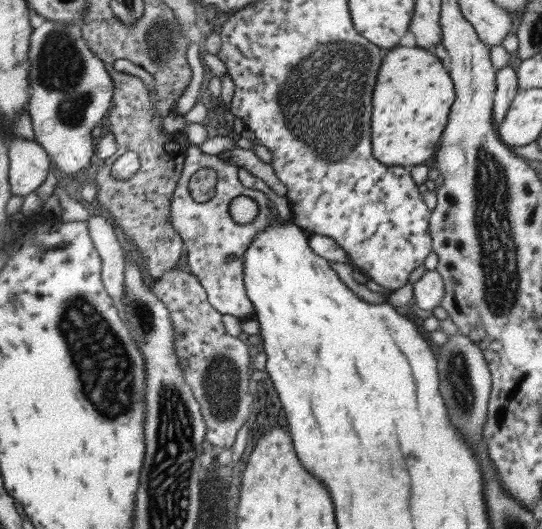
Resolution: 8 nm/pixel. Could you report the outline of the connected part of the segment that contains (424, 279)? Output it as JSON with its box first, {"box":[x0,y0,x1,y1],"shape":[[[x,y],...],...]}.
{"box":[412,269,443,312],"shape":[[[425,269],[417,281],[412,284],[412,296],[415,298],[415,304],[424,311],[431,312],[439,307],[443,293],[442,278],[435,269]]]}

